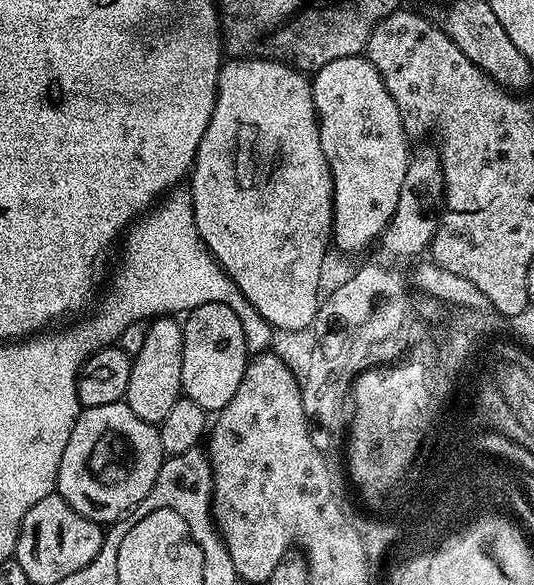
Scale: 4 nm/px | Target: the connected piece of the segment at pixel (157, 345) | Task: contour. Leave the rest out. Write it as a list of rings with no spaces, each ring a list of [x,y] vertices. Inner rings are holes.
[[[156,318],[144,342],[144,349],[134,360],[132,381],[126,402],[148,424],[163,425],[184,392],[184,324],[176,318]]]

